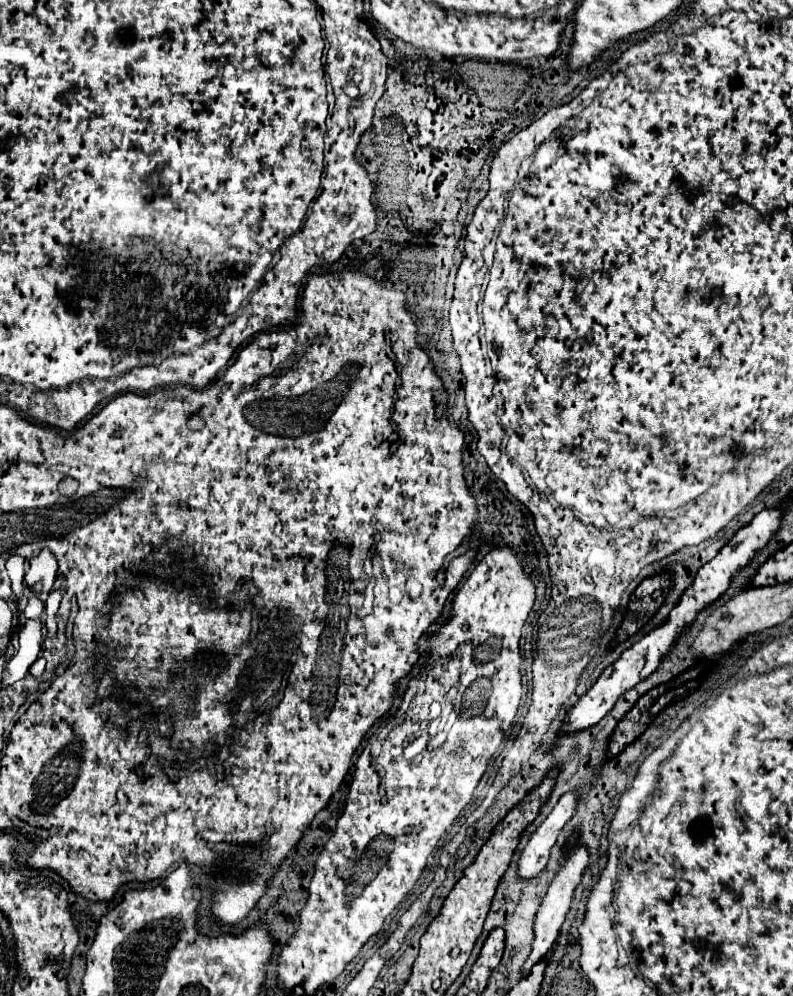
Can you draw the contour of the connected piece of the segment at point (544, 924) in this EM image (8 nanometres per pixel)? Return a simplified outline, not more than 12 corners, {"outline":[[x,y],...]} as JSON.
{"outline":[[589,854],[567,856],[537,910],[523,978],[551,950]]}

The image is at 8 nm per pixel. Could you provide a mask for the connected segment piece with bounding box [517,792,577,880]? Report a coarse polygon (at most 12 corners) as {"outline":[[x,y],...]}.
{"outline":[[577,792],[553,812],[521,850],[517,876],[535,878],[549,860],[557,834],[571,820]]}

